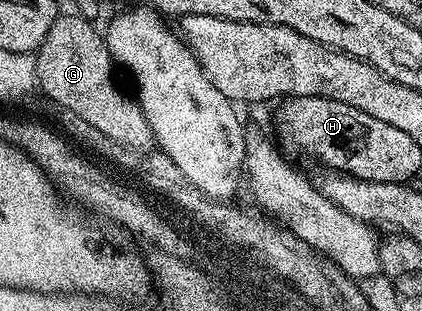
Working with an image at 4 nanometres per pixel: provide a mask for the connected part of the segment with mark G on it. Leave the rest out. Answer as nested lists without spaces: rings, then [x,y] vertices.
[[[58,16],[55,23],[51,23],[51,31],[47,31],[47,39],[43,39],[41,46],[37,48],[35,60],[37,63],[36,84],[42,89],[51,100],[55,101],[62,109],[75,111],[80,118],[87,119],[98,131],[103,132],[114,140],[119,146],[129,149],[148,150],[154,144],[155,138],[151,127],[147,123],[145,113],[141,110],[141,102],[129,97],[117,86],[117,81],[113,78],[115,62],[109,53],[109,48],[105,42],[102,30],[93,26],[92,20],[84,16],[65,17]]]

